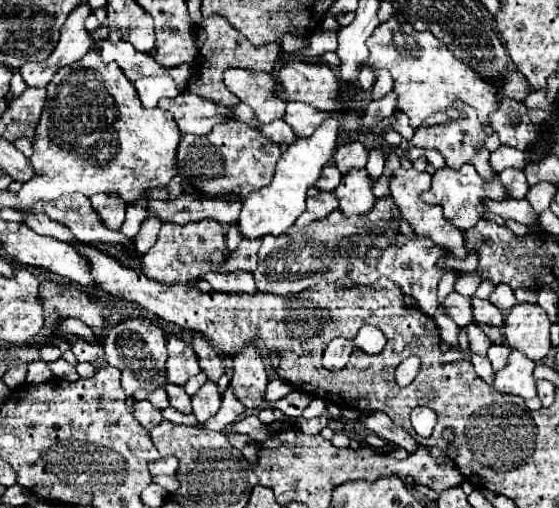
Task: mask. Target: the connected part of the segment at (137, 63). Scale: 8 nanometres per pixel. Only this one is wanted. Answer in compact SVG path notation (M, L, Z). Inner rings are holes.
M108 39L102 41L100 45L100 55L104 63L116 61L118 67L124 71L124 75L134 83L138 77L148 77L148 75L164 75L166 69L152 59L146 53L136 51L132 45L126 45L126 41L120 43L110 43Z

